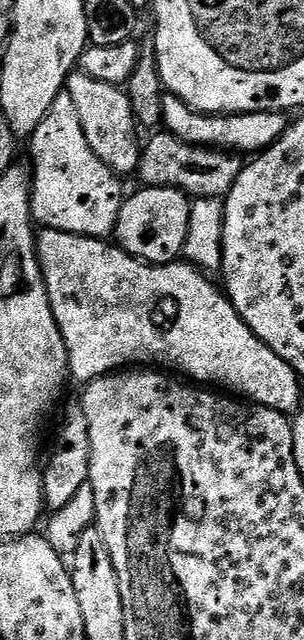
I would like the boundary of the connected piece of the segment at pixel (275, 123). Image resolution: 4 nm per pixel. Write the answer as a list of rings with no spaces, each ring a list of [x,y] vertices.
[[[171,94],[162,100],[162,117],[165,130],[180,141],[231,153],[261,153],[272,146],[288,126],[287,116],[281,111],[254,111],[251,115],[206,115]]]

